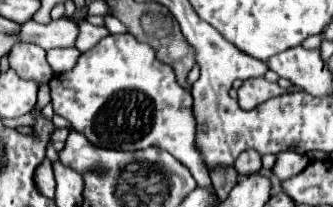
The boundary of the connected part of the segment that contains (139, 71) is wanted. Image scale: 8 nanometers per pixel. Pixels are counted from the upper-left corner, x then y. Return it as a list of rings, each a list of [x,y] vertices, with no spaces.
[[[110,34],[102,38],[92,50],[80,54],[78,64],[70,72],[54,76],[50,80],[50,90],[54,112],[66,118],[72,130],[84,134],[94,146],[124,152],[156,146],[176,156],[176,160],[180,160],[192,172],[198,186],[214,190],[206,162],[196,146],[196,118],[192,114],[192,96],[176,82],[174,70],[168,64],[160,62],[154,50],[144,42],[138,42],[132,34]]]

